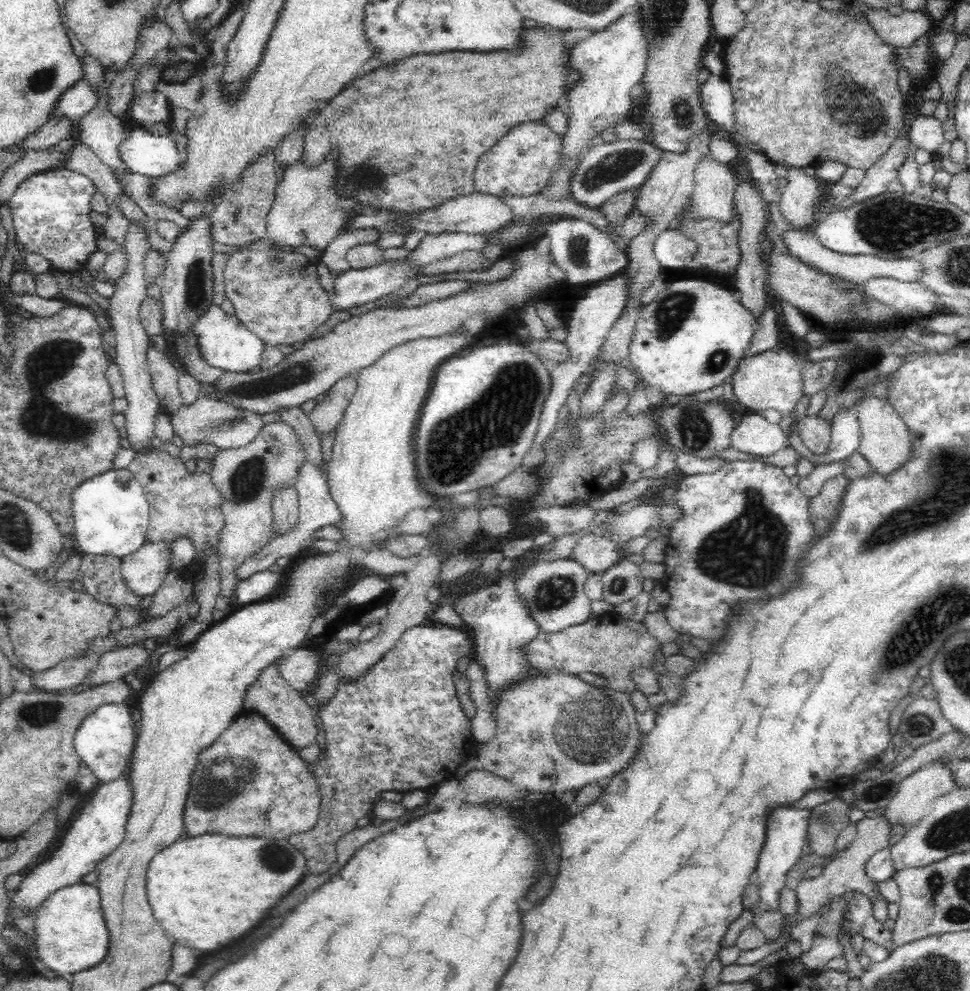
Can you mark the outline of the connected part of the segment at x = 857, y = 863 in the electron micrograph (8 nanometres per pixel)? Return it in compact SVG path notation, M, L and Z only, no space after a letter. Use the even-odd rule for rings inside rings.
M882 816L875 818L864 817L856 822L856 828L857 835L854 842L850 843L850 846L848 846L842 854L838 852L832 858L832 864L830 864L828 868L824 868L822 876L818 876L818 878L814 879L802 880L794 889L793 892L796 893L797 910L792 915L787 915L789 922L784 923L776 939L782 941L778 950L786 953L787 961L790 961L792 958L798 958L803 953L800 944L790 937L791 927L800 921L810 919L831 900L838 898L837 896L843 897L844 894L852 891L866 895L868 901L873 906L877 902L878 892L876 892L876 886L873 886L866 877L865 865L876 852L889 847L888 840L890 837L890 829L888 829L886 819L882 819ZM838 854L840 854L840 856L838 856ZM836 856L838 856L838 858L836 858Z

